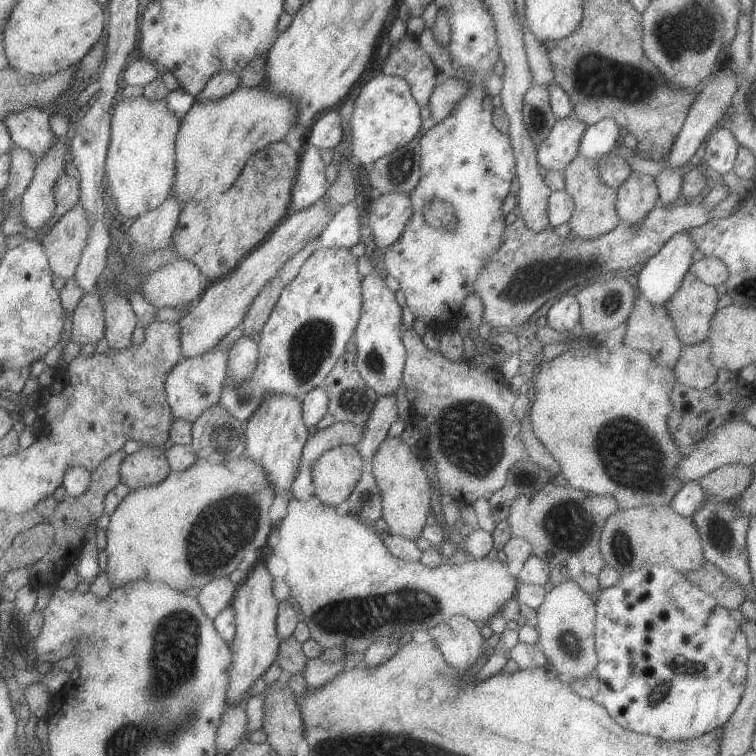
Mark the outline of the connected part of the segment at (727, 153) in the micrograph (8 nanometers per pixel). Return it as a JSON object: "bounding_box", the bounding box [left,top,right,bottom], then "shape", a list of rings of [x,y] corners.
{"bounding_box":[704,126,740,175],"shape":[[[728,126],[715,131],[708,138],[704,148],[704,164],[723,175],[733,170],[740,148]]]}

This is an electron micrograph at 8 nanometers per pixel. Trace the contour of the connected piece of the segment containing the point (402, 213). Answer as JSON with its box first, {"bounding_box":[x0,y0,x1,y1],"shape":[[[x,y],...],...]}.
{"bounding_box":[369,192,412,248],"shape":[[[390,192],[380,195],[370,204],[369,227],[374,241],[381,248],[388,248],[402,236],[404,227],[412,218],[411,194]]]}

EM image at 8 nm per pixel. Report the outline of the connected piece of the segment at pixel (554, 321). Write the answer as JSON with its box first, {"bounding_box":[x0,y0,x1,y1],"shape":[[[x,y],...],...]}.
{"bounding_box":[546,294,581,332],"shape":[[[564,294],[550,306],[546,316],[547,325],[558,332],[570,332],[581,322],[581,306],[574,295]]]}

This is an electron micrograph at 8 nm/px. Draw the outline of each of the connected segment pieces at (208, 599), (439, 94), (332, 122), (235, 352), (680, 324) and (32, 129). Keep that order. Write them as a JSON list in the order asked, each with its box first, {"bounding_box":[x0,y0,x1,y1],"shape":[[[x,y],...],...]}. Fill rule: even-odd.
[{"bounding_box":[197,576,237,620],"shape":[[[222,576],[211,580],[201,588],[197,599],[210,620],[214,620],[224,608],[231,606],[237,585],[230,580],[230,576]]]},{"bounding_box":[430,76,470,123],"shape":[[[445,76],[445,79],[441,81],[432,96],[430,96],[430,112],[432,112],[432,118],[437,123],[442,122],[447,116],[450,116],[454,107],[462,98],[466,98],[470,92],[466,80],[460,80],[460,78],[450,78]]]},{"bounding_box":[309,107,344,150],"shape":[[[339,107],[327,110],[310,125],[309,144],[317,146],[321,150],[334,149],[338,144],[342,144],[344,129],[342,129],[342,119]]]},{"bounding_box":[228,335,259,382],"shape":[[[242,335],[228,354],[228,381],[244,382],[258,366],[259,346],[254,339]]]},{"bounding_box":[666,270,718,345],"shape":[[[690,270],[684,274],[680,288],[666,303],[683,345],[695,345],[709,339],[710,323],[718,310],[718,300],[716,287],[704,284]]]},{"bounding_box":[2,106,57,161],"shape":[[[32,106],[4,116],[2,122],[8,129],[13,144],[32,152],[39,161],[57,138],[50,128],[49,117],[46,109]]]}]

